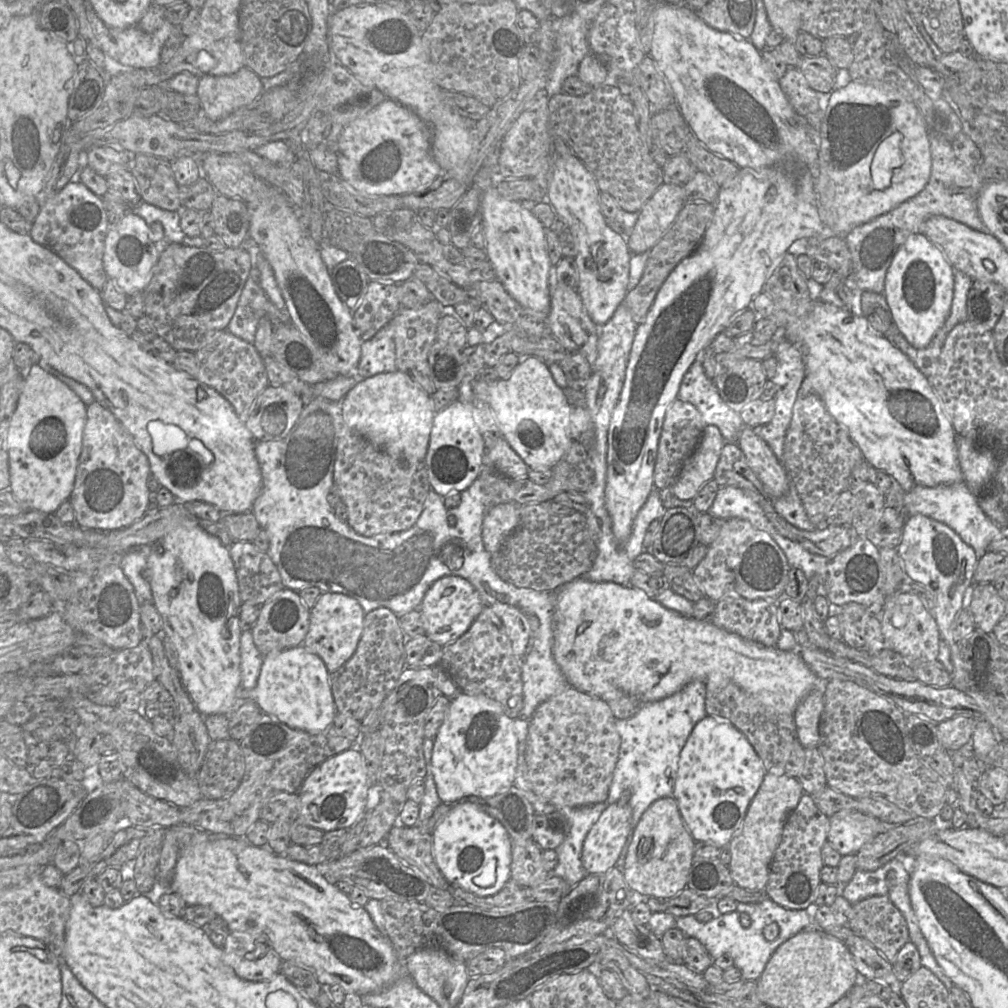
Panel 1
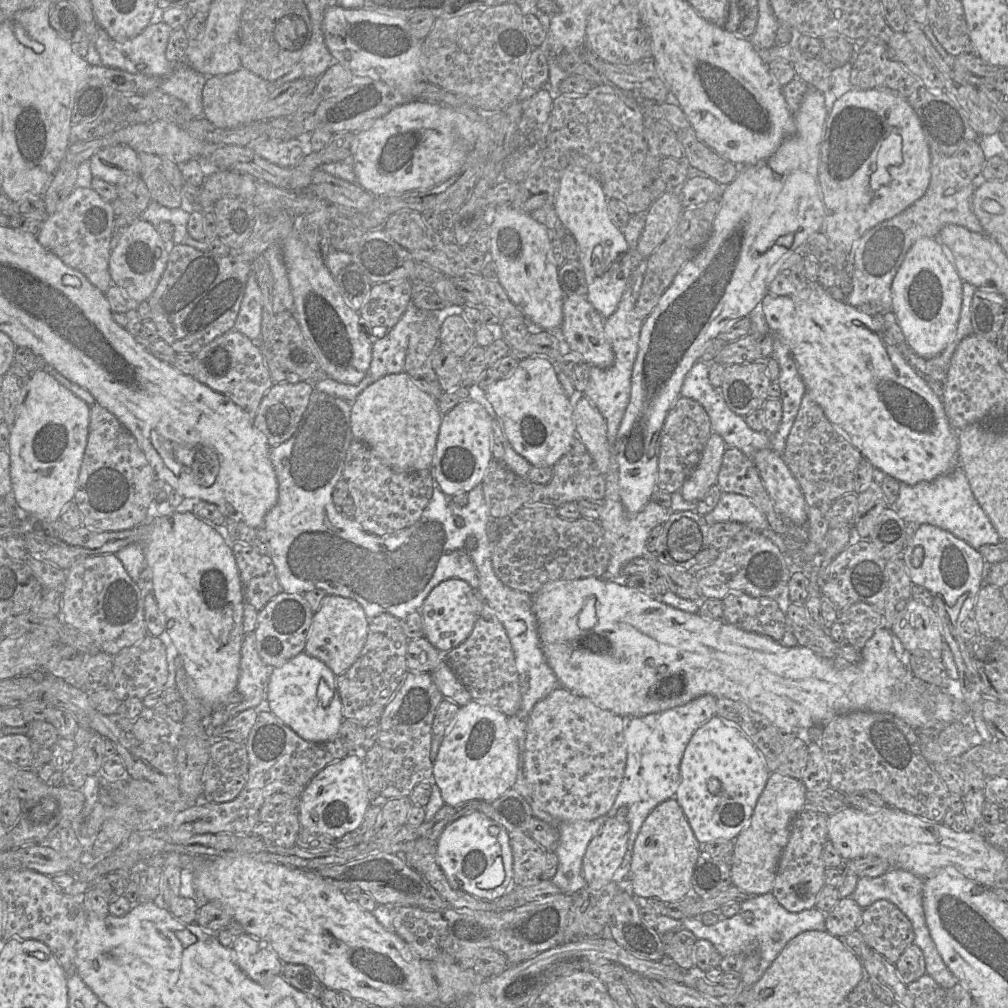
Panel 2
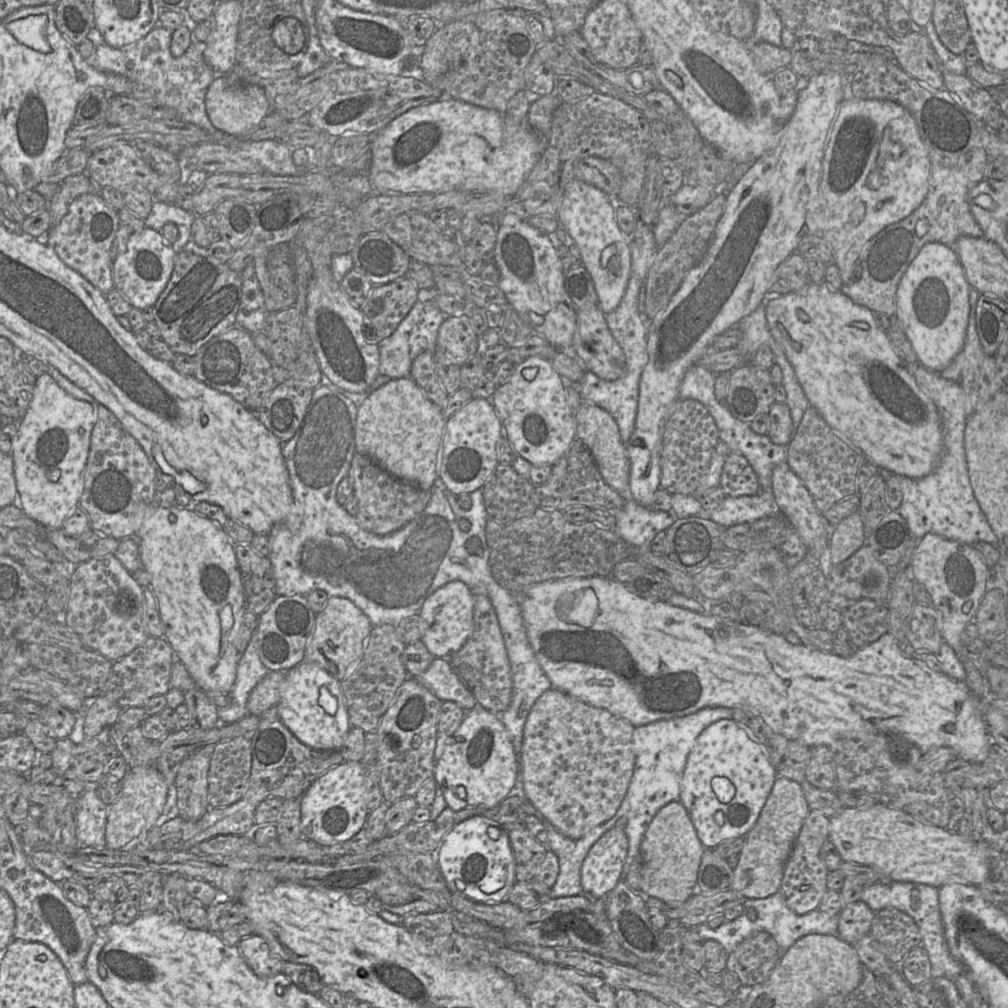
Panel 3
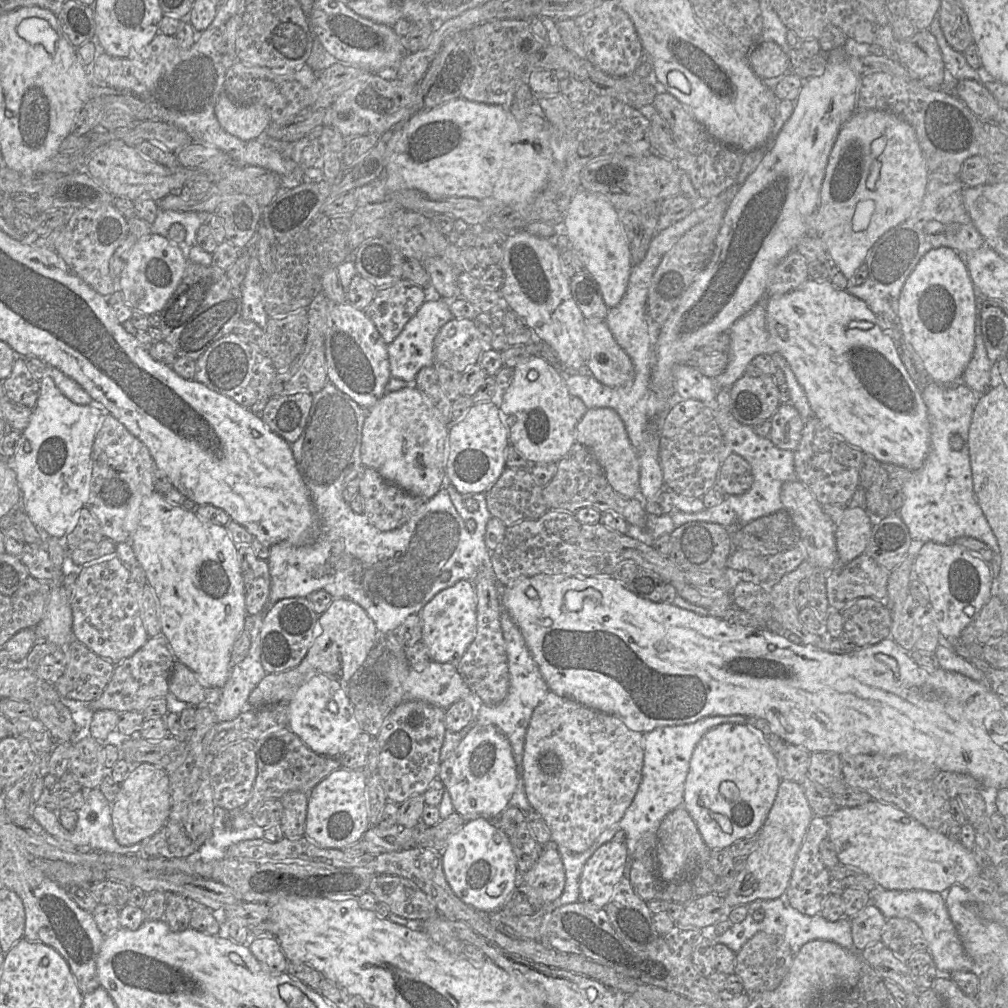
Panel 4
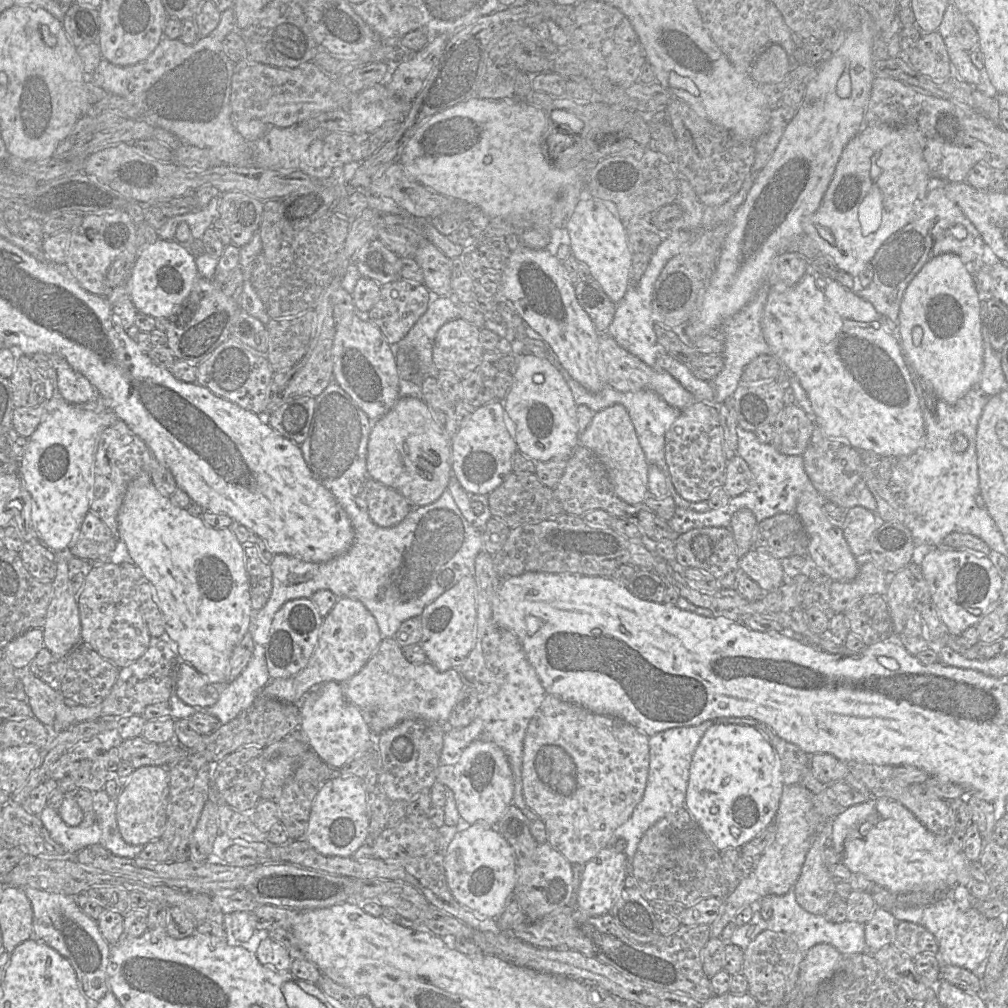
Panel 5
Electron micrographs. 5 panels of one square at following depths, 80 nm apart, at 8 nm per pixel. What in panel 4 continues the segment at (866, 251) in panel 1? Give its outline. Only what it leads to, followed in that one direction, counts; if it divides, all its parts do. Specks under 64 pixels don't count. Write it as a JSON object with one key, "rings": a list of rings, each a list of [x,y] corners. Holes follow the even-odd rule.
{"rings":[[[930,174],[920,207],[874,243],[864,261],[868,269],[867,279],[860,285],[849,285],[846,290],[863,300],[874,314],[885,314],[891,320],[898,320],[899,296],[903,285],[925,253],[931,249],[948,247],[967,255],[985,246],[983,237],[965,209],[962,199],[964,187],[959,177]]]}

